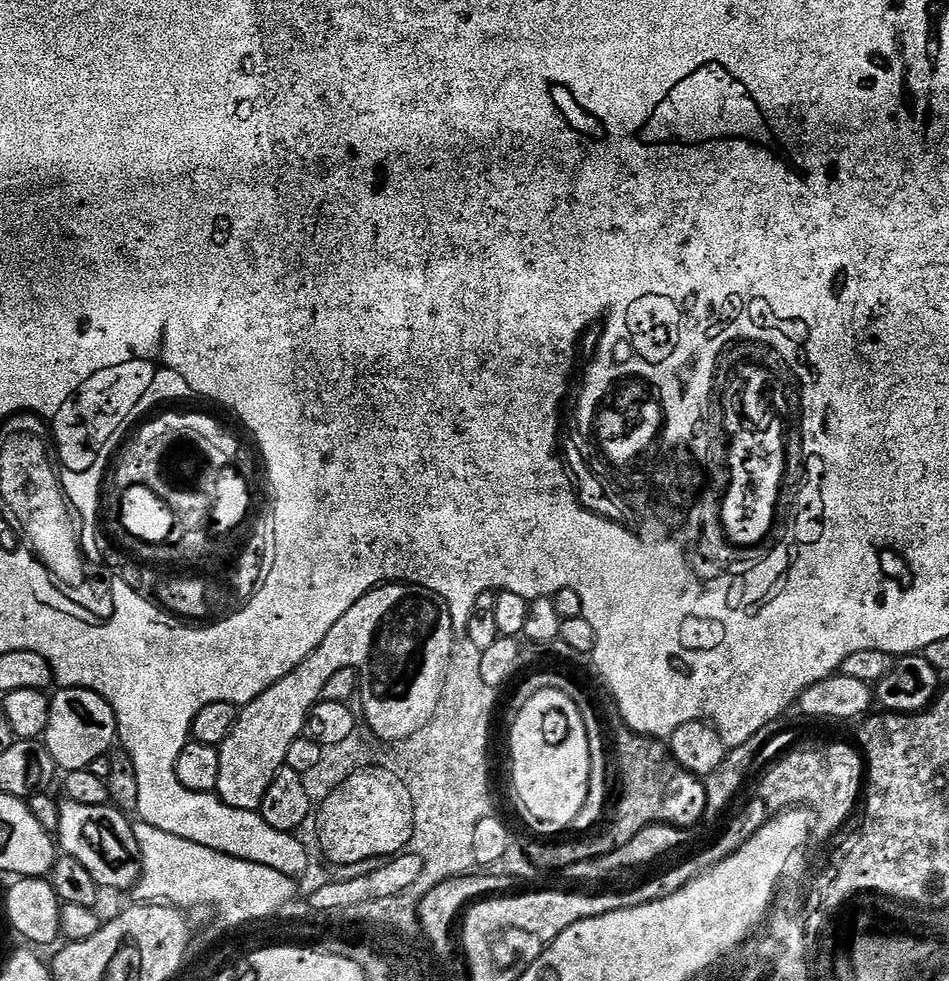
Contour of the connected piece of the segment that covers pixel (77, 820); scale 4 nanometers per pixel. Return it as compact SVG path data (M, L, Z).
M65 799L63 803L59 805L60 821L56 827L58 844L62 849L63 855L78 858L78 862L82 862L82 866L86 866L86 870L90 870L90 874L101 889L135 889L140 880L140 851L138 850L138 838L134 838L133 821L128 821L129 817L121 812L119 808L108 804L82 806L82 802L74 802L70 799Z

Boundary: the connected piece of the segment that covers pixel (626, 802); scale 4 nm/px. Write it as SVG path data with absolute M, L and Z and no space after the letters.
M621 727L621 732L616 736L616 756L614 752L614 768L620 771L620 784L624 789L620 792L620 801L616 804L616 817L612 820L608 832L600 836L601 853L612 852L615 848L626 846L634 834L646 830L651 824L663 824L675 826L683 830L691 824L696 824L703 818L704 812L709 811L708 793L706 784L701 777L695 776L693 772L687 772L673 757L672 749L663 739L651 736L641 736L639 732L633 732L631 728Z

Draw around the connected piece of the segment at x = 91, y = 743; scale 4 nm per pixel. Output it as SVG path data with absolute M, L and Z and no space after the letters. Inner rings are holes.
M60 688L57 696L51 697L52 705L50 706L50 722L46 722L46 730L43 734L44 745L50 750L54 758L57 769L61 773L91 768L94 758L102 758L113 751L112 743L117 743L116 719L114 710L106 698L99 696L94 690L85 688Z

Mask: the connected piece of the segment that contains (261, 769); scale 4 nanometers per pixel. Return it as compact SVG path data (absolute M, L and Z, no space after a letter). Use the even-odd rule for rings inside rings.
M328 639L322 642L295 668L286 678L274 682L270 690L258 694L250 703L239 709L234 730L226 734L226 738L218 746L218 786L215 795L226 806L234 806L238 810L257 811L266 794L270 790L270 782L274 782L276 772L286 765L285 748L262 748L262 738L270 736L286 736L286 728L294 728L294 714L308 714L313 706L319 704L325 688L320 684L320 658L328 658Z

